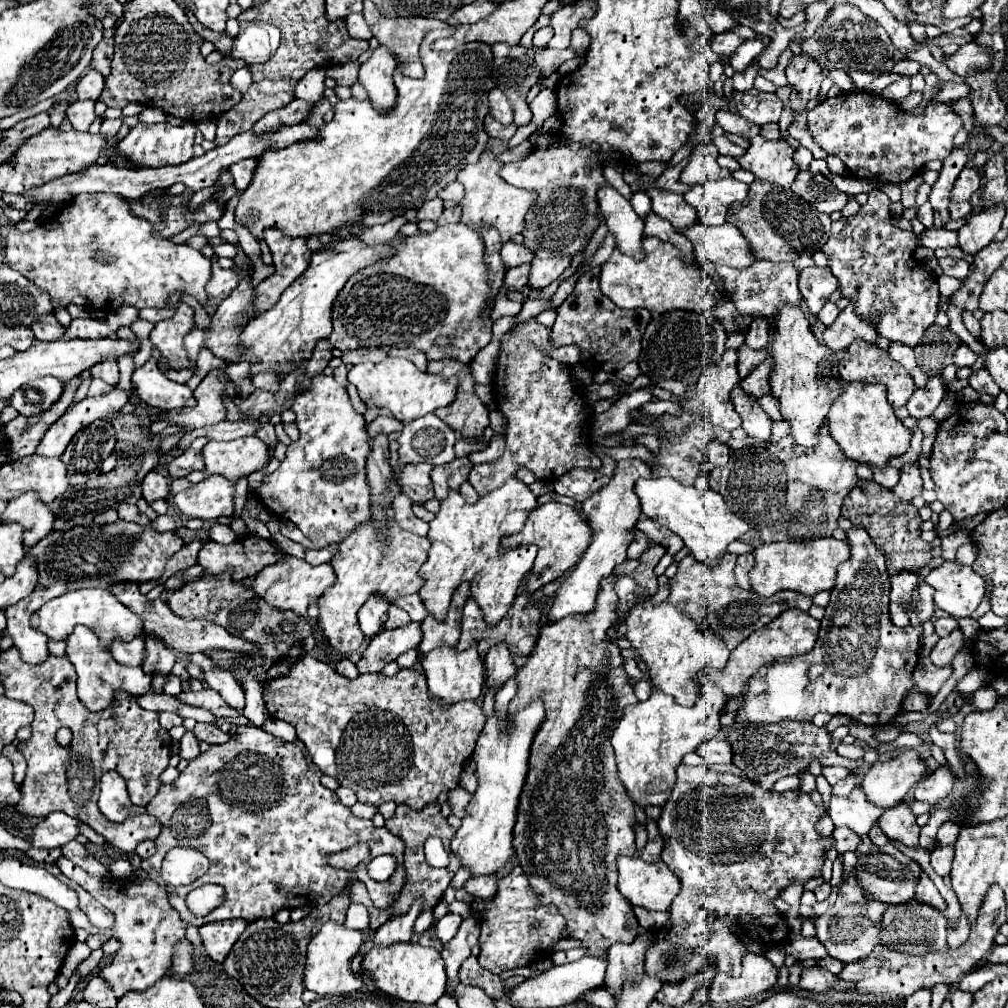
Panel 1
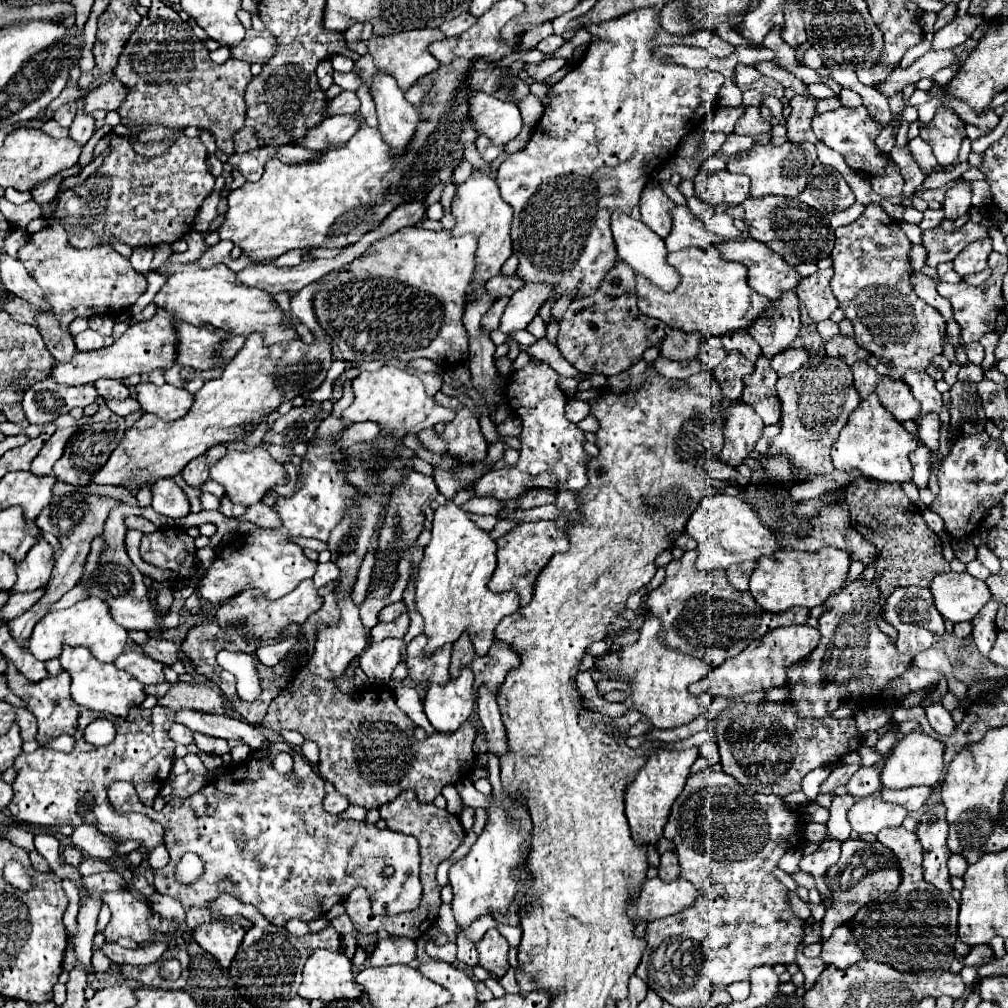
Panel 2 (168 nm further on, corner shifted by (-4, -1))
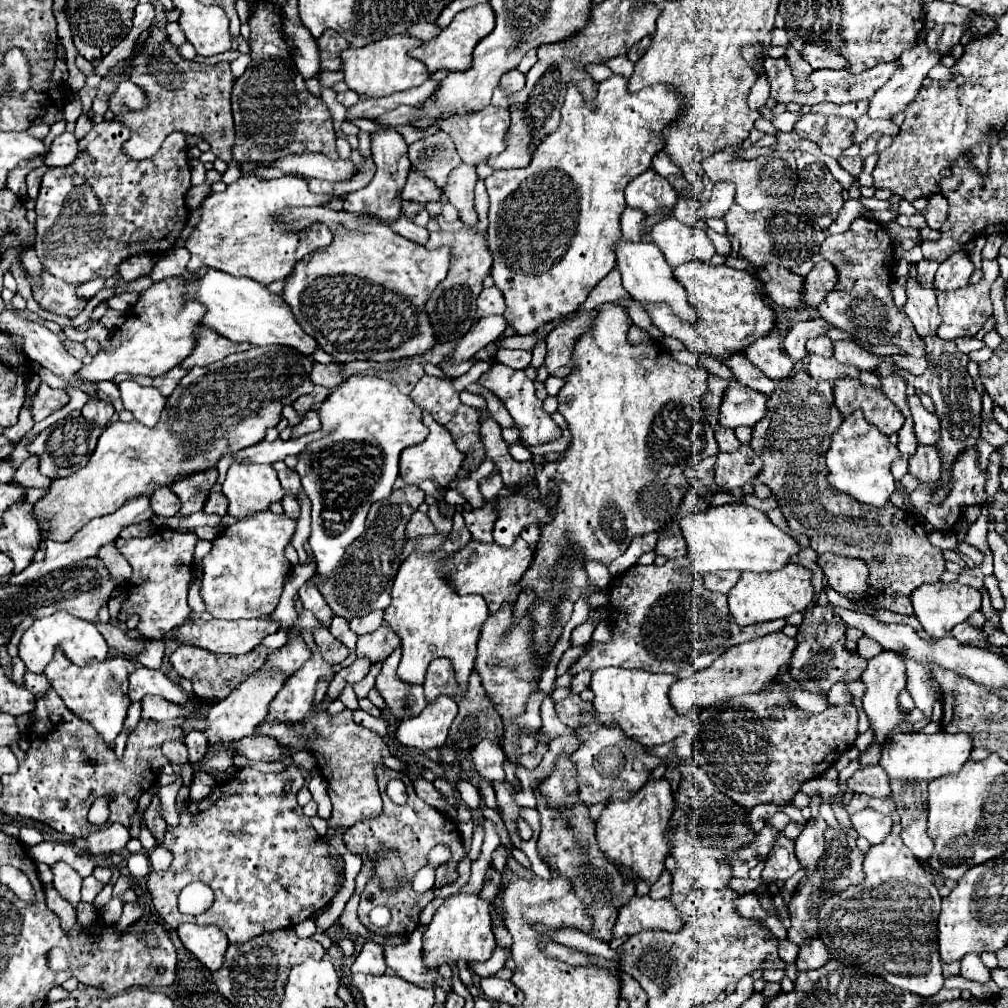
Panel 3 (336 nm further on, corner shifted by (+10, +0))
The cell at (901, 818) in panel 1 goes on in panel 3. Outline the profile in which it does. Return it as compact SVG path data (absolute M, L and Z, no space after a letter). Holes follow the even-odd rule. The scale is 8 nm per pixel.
M894 833L870 847L864 857L864 873L864 885L832 895L820 907L820 939L828 943L836 961L878 975L902 991L936 995L944 983L936 937L942 901L938 889L928 881L920 861Z

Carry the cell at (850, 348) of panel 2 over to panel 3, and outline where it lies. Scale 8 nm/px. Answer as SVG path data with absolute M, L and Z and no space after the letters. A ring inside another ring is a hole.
M810 355L808 357L808 371L810 371L812 379L816 379L816 381L822 381L822 379L836 381L842 375L848 375L848 377L854 377L854 379L860 377L858 367L842 365L834 357L820 357L820 355Z

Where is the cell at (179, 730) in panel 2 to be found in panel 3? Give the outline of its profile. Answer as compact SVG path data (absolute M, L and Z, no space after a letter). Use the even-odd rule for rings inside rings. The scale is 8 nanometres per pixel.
M172 739L172 741L166 741L162 745L162 753L172 761L172 763L186 763L188 761L188 751L186 751L186 745L180 741L180 739Z

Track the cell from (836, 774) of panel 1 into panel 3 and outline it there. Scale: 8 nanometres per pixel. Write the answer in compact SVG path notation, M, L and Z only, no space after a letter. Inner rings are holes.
M866 765L854 771L854 775L848 779L848 789L852 793L864 793L870 797L888 797L890 795L890 783L888 775L880 765Z

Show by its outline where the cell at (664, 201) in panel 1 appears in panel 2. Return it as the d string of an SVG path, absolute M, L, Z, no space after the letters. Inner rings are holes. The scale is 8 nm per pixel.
M676 206L672 208L670 214L674 218L674 226L664 240L668 252L682 250L682 248L704 248L706 250L710 246L718 246L720 242L724 242L724 238L710 232L704 226L704 222L690 212L690 208Z

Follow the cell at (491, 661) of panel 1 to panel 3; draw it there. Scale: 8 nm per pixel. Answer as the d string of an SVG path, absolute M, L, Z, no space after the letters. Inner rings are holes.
M480 739L472 747L472 761L480 777L488 781L504 781L504 751L492 739Z

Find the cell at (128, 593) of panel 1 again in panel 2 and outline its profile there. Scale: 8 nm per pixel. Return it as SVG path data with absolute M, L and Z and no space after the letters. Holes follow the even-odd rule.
M116 504L108 518L106 518L106 526L104 526L104 548L100 554L100 562L98 568L92 572L92 576L86 576L80 580L80 584L86 580L88 586L88 596L96 596L102 598L108 608L110 614L114 618L114 622L118 622L120 626L124 626L126 630L142 630L142 632L150 632L154 626L160 624L160 612L154 608L154 604L150 602L150 598L146 598L146 586L144 586L144 576L142 572L132 564L132 560L126 554L124 548L124 538L126 538L126 524L124 520L132 514L138 514L140 508L134 506L126 506L126 504Z

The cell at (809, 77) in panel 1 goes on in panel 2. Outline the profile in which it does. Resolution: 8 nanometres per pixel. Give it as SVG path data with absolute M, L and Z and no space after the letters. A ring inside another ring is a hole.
M794 96L790 100L790 116L786 118L786 128L788 128L788 140L798 144L798 142L818 142L814 136L810 122L814 114L814 98L804 98L804 96Z

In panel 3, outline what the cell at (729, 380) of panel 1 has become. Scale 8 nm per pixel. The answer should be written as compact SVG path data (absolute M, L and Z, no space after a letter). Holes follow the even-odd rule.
M740 443L734 453L718 453L716 457L716 485L722 485L726 491L734 487L742 487L750 483L754 475L758 475L762 467L762 459L754 453L750 443Z

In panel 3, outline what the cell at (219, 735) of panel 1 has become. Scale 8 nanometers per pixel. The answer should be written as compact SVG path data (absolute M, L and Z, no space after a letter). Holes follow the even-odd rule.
M192 731L192 733L184 735L184 743L186 743L186 747L188 747L188 755L190 755L188 759L190 759L190 763L200 761L200 759L204 757L206 749L208 749L208 739L206 739L206 735L200 733L200 731Z

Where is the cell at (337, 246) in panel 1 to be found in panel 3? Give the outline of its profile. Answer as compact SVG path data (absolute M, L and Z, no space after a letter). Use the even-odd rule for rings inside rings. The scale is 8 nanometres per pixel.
M270 345L270 347L252 347L244 353L234 353L226 357L220 367L214 367L212 375L204 375L200 367L188 371L188 375L168 397L166 419L162 415L158 425L152 429L148 429L140 421L110 423L106 431L100 435L100 441L88 465L68 477L52 481L50 493L46 493L46 497L34 505L34 517L38 521L44 519L50 521L50 533L42 531L42 537L54 541L68 541L90 519L114 513L130 499L148 495L156 485L170 485L180 477L204 471L216 465L216 461L226 453L234 453L262 441L266 429L278 425L284 405L290 405L304 393L312 393L314 389L314 383L310 381L312 365L314 361L298 353L296 349Z

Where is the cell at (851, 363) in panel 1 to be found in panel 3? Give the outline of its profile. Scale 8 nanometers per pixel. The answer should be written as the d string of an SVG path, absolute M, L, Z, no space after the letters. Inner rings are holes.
M840 377L834 381L834 403L844 417L862 409L866 421L874 423L886 435L900 431L904 425L902 413L880 393L880 389L862 385L852 377Z

